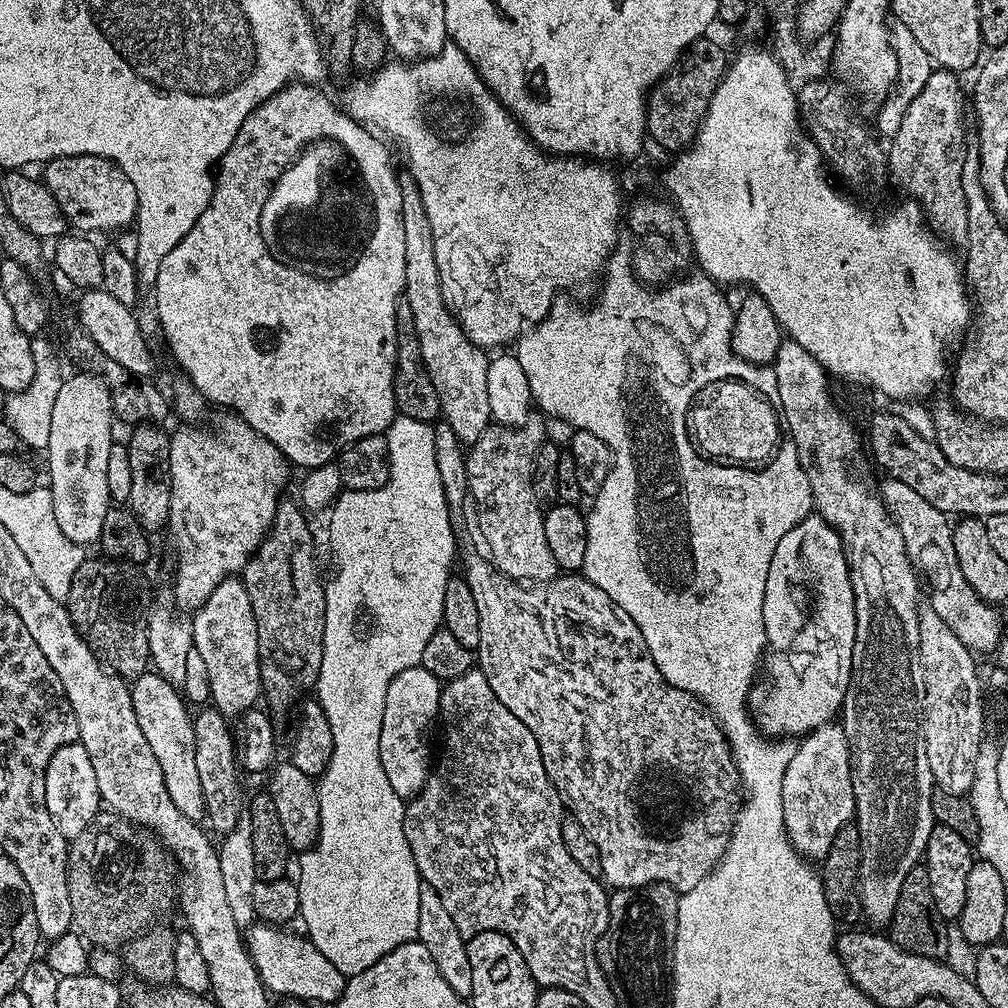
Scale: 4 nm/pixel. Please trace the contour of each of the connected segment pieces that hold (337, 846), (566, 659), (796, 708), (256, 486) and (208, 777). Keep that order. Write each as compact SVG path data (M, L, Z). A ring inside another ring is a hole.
M397 414L392 419L386 439L388 442L388 457L390 458L390 474L388 481L380 488L362 490L361 492L341 491L331 505L332 517L328 520L328 544L332 547L332 560L336 569L332 577L327 577L324 585L326 598L326 614L324 615L324 629L322 630L322 666L318 670L318 678L314 685L314 699L319 702L320 709L326 714L326 722L330 724L332 735L332 756L328 765L318 777L316 784L316 797L318 798L318 814L320 815L320 829L314 850L309 850L299 857L300 876L300 915L304 920L307 939L317 947L346 977L362 974L362 970L370 970L378 958L390 954L398 946L416 939L418 934L418 894L420 893L421 878L418 866L414 862L414 854L410 854L410 842L406 842L404 829L405 801L400 799L394 790L390 790L390 782L386 782L386 770L382 770L378 738L382 730L382 718L378 713L384 708L386 690L390 682L402 670L410 670L419 665L422 658L422 649L426 642L430 642L430 634L434 634L442 627L442 598L446 595L446 586L452 572L452 559L456 556L456 536L452 533L453 513L448 507L448 499L442 490L442 478L438 478L438 462L434 462L434 427L426 422L418 422L418 418L406 418Z
M472 552L464 560L463 579L468 581L470 591L474 593L474 603L478 605L478 630L482 630L478 649L478 668L486 674L490 690L498 694L498 702L534 734L546 774L558 790L564 807L590 834L598 854L602 858L602 880L605 885L617 888L637 888L647 884L668 884L677 893L683 894L698 886L702 878L719 864L732 837L732 825L736 822L738 805L742 800L742 785L738 779L736 765L732 758L732 749L724 739L724 731L716 723L716 717L700 703L699 699L688 692L670 686L658 670L658 666L648 653L642 630L608 597L594 582L582 574L560 574L555 580L525 586L523 583L508 579L498 571L491 559L483 560L478 553Z
M809 514L798 522L798 526L794 526L794 530L782 534L782 538L774 550L774 558L770 558L770 570L766 574L766 590L762 598L762 618L766 630L767 652L762 660L762 668L763 671L768 671L768 684L762 685L761 688L760 685L753 687L752 691L748 693L747 707L750 709L752 723L768 738L800 738L815 728L821 728L823 724L835 721L838 713L843 709L844 695L852 673L852 655L856 641L856 611L854 610L854 590L850 582L848 563L844 557L844 547L836 531L820 516Z
M224 414L224 417L210 429L202 430L200 426L180 427L184 428L178 429L176 433L173 431L170 436L170 482L172 483L172 493L170 494L170 514L168 515L167 527L172 528L172 536L176 539L176 581L172 584L172 596L176 599L177 604L175 604L175 607L185 613L192 614L195 613L196 609L204 605L206 598L210 598L212 591L223 580L243 573L245 566L248 565L248 560L259 550L261 542L272 528L272 523L276 517L276 508L280 505L281 499L285 495L284 487L288 484L290 465L278 450L278 446L274 446L274 442L262 438L262 434L255 432L245 420L241 420L235 414Z
M212 706L201 707L197 712L192 721L192 755L197 763L198 779L205 798L204 815L207 822L212 823L213 833L226 834L238 826L246 808L245 799L240 798L240 776L236 770L238 750L235 745L232 746L232 736L228 733L229 721L223 712L216 711Z

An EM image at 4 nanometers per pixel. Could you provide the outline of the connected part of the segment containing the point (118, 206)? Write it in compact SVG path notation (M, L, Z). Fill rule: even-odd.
M62 156L43 165L42 183L60 207L65 221L77 233L116 232L133 223L138 210L138 194L134 182L112 160L101 156Z

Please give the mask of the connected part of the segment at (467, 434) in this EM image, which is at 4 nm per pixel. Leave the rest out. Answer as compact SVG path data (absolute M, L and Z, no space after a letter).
M411 182L401 183L400 189L402 226L406 230L406 278L403 295L414 314L414 326L418 342L422 346L422 358L426 362L430 382L434 382L434 390L438 390L443 423L454 430L461 445L471 446L478 442L478 438L482 438L492 420L486 390L486 372L490 360L485 349L468 341L468 336L460 329L452 313L448 311L448 305L444 303L440 293L438 262L434 258L434 242L419 190Z

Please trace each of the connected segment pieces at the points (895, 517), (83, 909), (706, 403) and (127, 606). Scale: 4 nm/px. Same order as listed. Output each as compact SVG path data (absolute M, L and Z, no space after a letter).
M884 478L878 487L880 501L888 512L888 517L895 522L898 530L902 530L902 542L906 544L906 554L910 562L918 569L919 575L928 579L926 584L926 600L958 634L958 638L968 647L969 652L981 654L980 652L991 653L997 647L1002 637L1000 630L1000 616L995 607L985 604L974 590L970 590L970 582L962 578L962 570L958 566L958 554L954 554L954 542L952 541L952 524L945 513L940 512L918 490L906 486L906 482L898 482L891 478Z
M104 810L92 821L92 825L78 834L68 846L68 893L70 910L75 931L89 945L97 948L123 949L144 935L157 923L159 912L174 908L178 888L168 869L170 856L163 844L151 832L117 816L111 810Z
M736 376L730 381L732 392L724 392L721 396L708 396L698 404L694 414L696 434L706 449L709 459L721 460L725 454L736 454L738 458L748 458L748 472L757 476L760 472L768 472L776 460L780 460L780 452L784 452L784 444L792 440L788 428L784 425L782 404L772 404L764 388L756 388L752 380L744 380L744 376Z
M85 558L81 565L78 566L77 573L74 574L73 581L70 584L69 596L66 601L66 607L70 618L74 622L74 626L78 630L78 634L90 646L92 653L97 656L105 668L116 673L121 680L125 682L133 682L144 672L149 671L150 668L150 638L148 637L148 618L150 615L150 603L148 599L151 598L152 592L148 589L148 580L144 577L145 569L138 564L125 564L122 560L110 560L107 558L99 558L100 560L92 560L92 558Z

